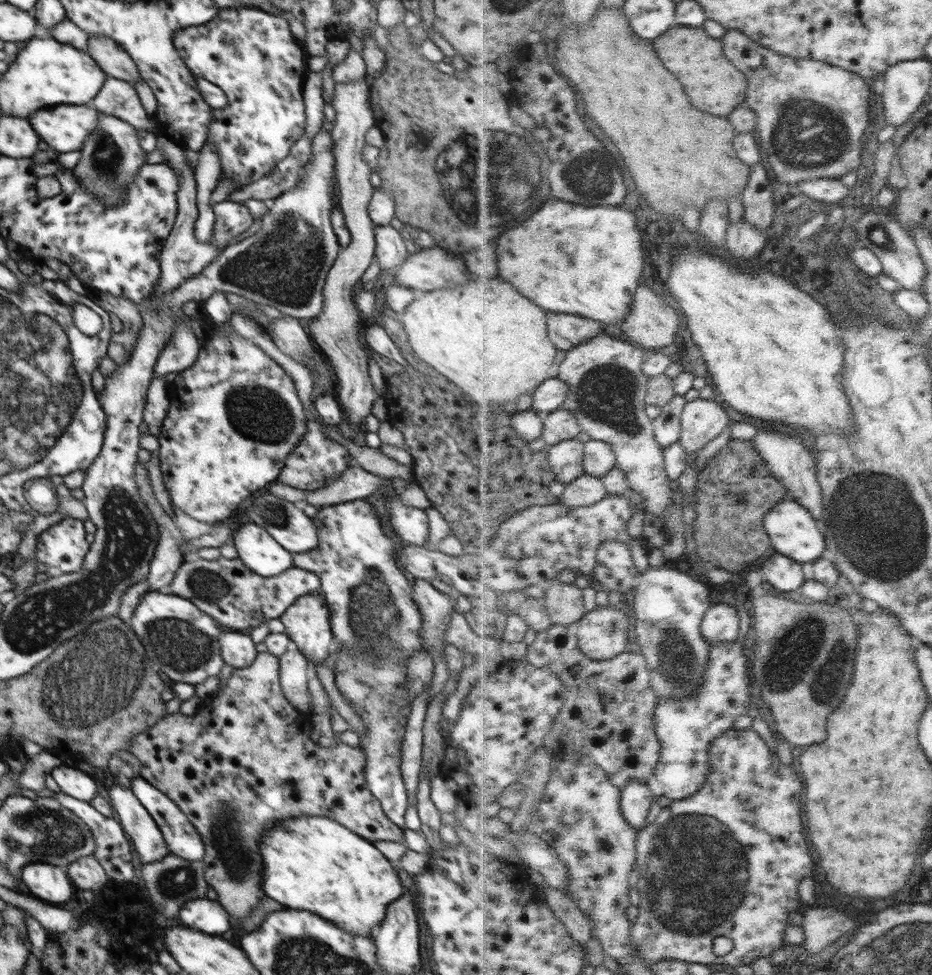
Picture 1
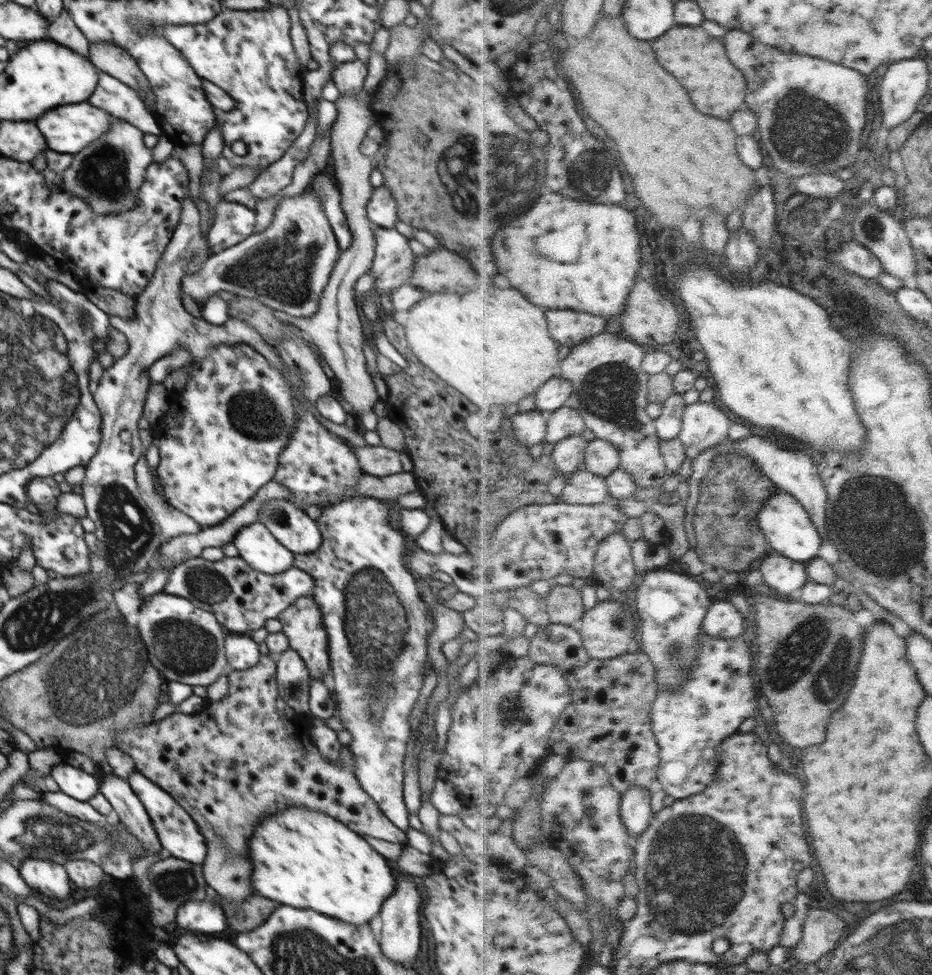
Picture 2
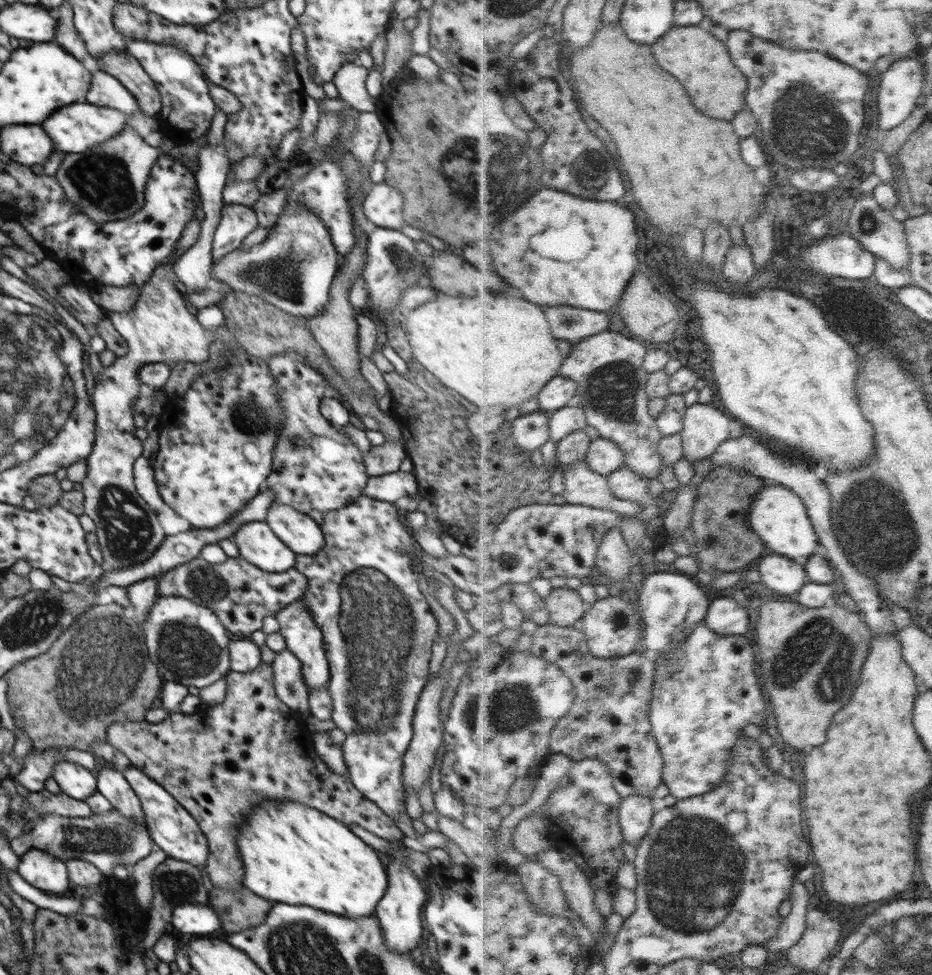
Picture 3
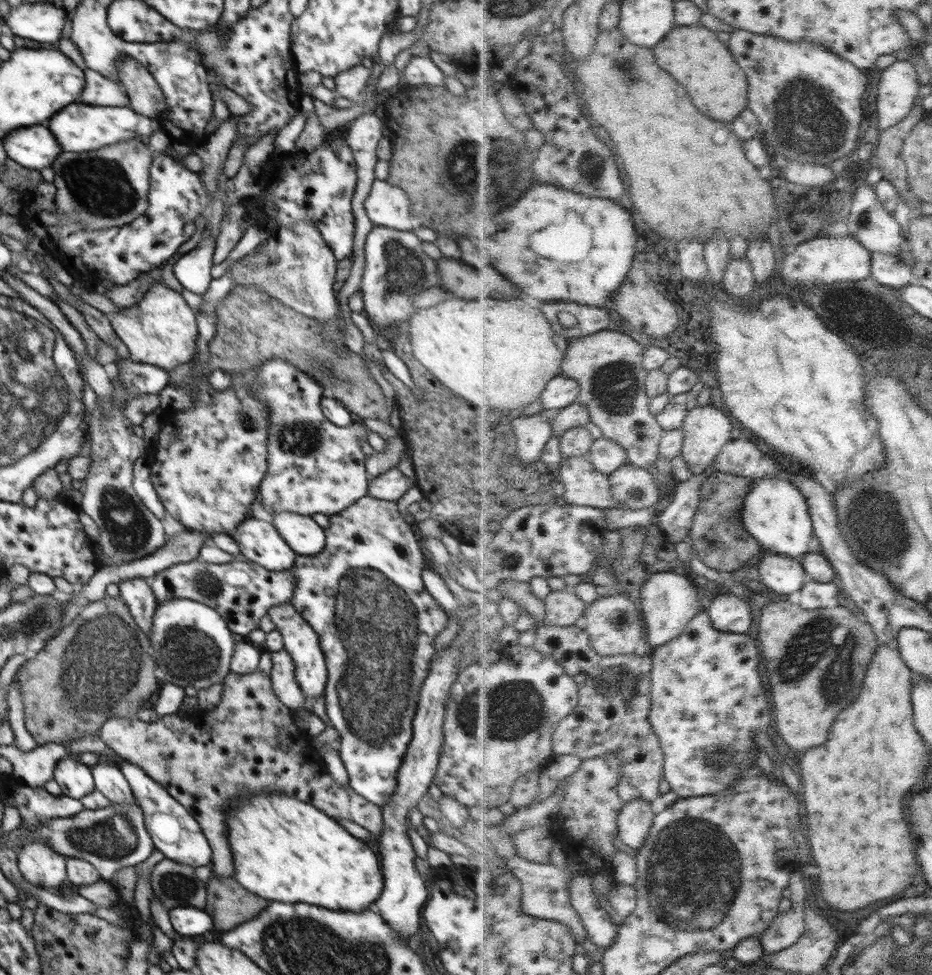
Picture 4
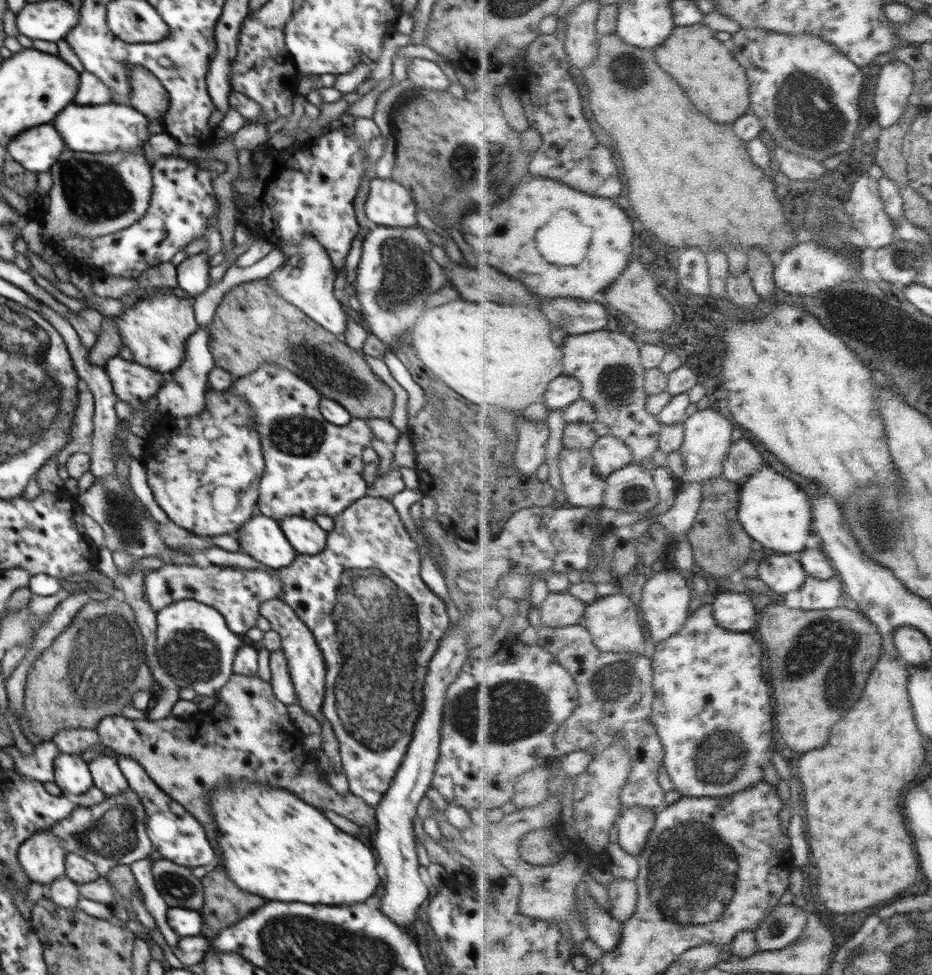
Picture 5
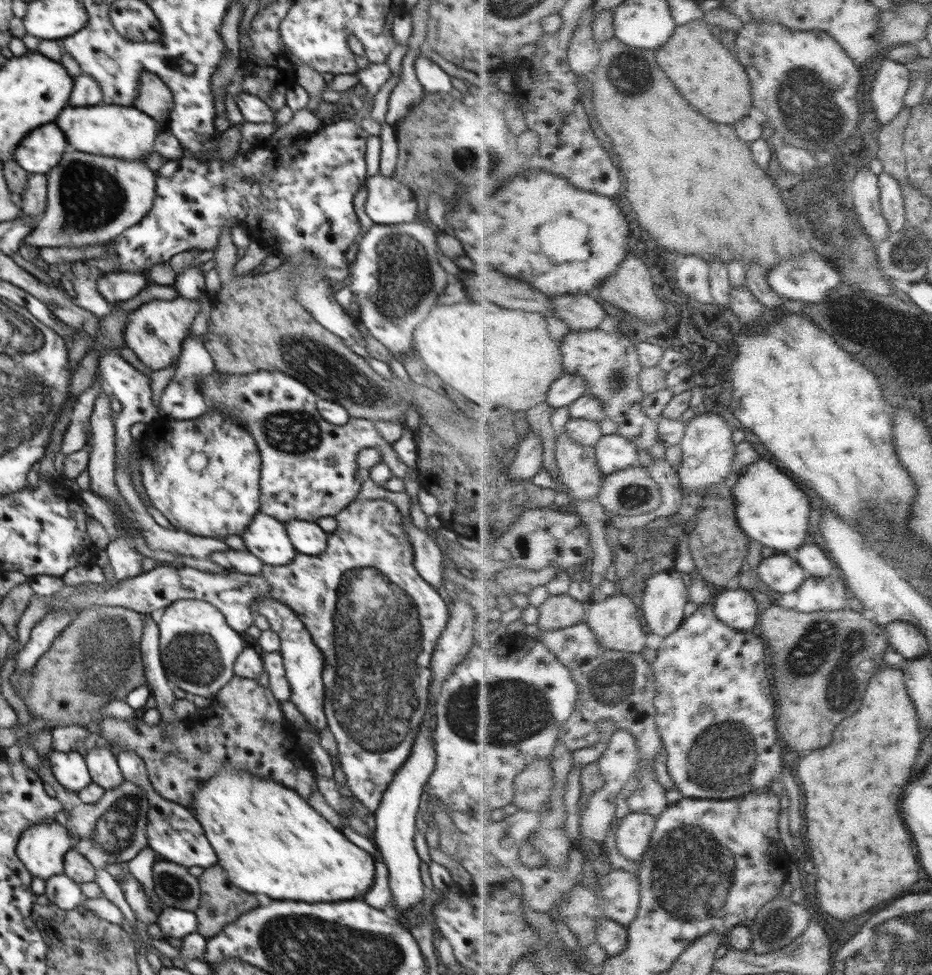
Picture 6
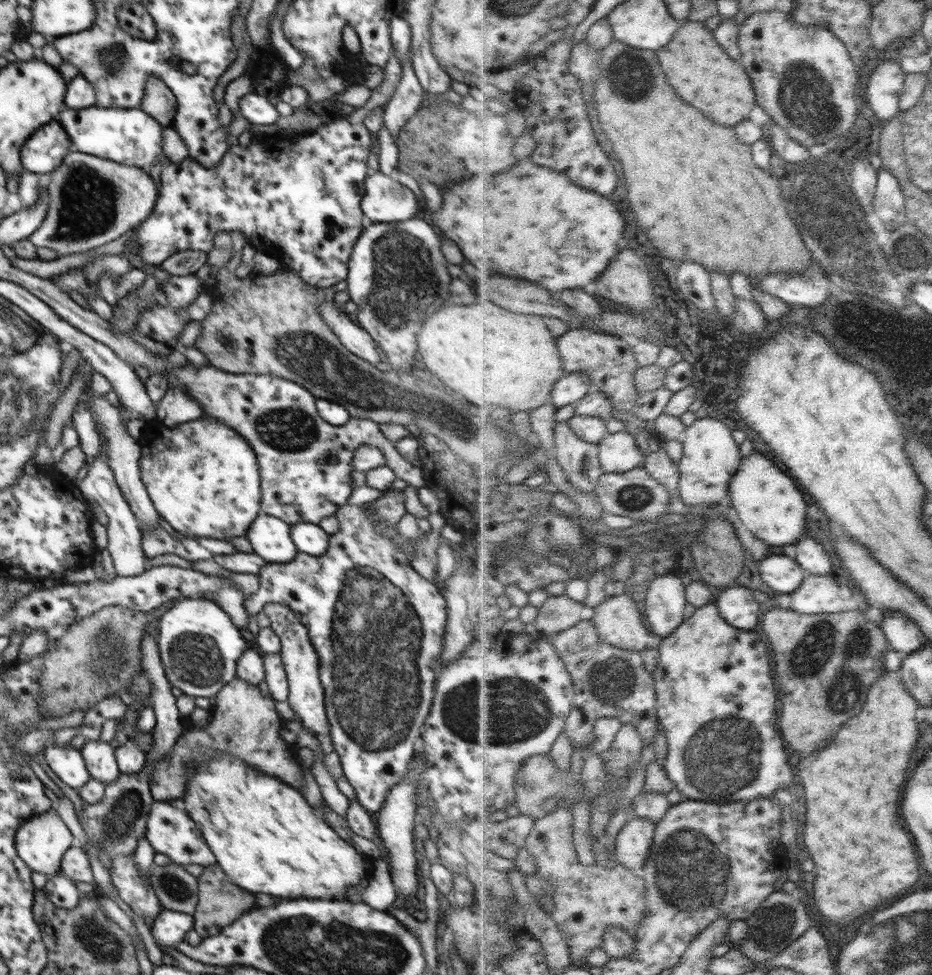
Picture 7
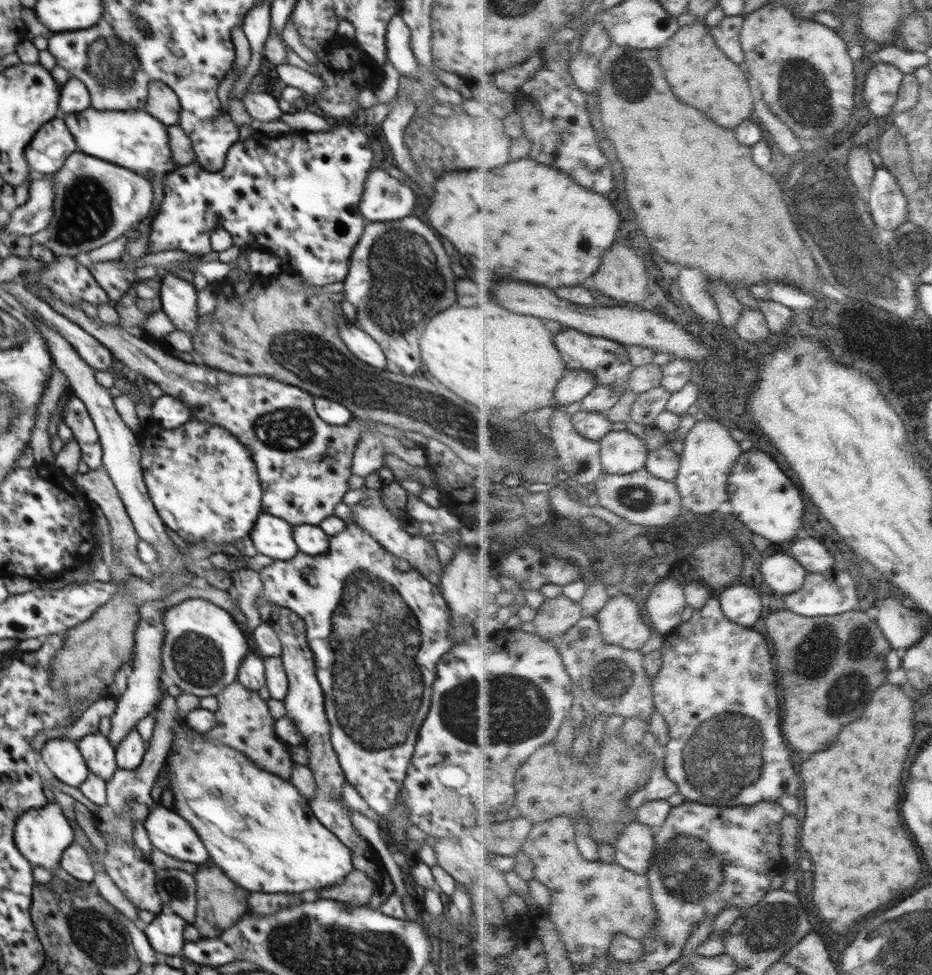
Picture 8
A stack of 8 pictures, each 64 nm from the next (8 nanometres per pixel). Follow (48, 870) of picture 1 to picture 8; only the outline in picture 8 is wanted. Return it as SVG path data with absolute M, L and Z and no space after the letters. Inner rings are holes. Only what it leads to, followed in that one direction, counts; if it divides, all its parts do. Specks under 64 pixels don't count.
M50 803L41 808L32 808L24 812L17 819L13 834L14 844L22 856L30 861L33 868L44 867L53 872L60 866L60 859L64 850L75 840L74 829L64 816L61 806Z

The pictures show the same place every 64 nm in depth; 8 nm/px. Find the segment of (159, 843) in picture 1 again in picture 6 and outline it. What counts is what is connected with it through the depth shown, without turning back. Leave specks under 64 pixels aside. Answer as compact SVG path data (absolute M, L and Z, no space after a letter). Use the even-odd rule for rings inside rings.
M110 746L93 747L90 751L83 750L84 761L89 771L91 780L111 790L121 786L124 778L117 764L115 750Z

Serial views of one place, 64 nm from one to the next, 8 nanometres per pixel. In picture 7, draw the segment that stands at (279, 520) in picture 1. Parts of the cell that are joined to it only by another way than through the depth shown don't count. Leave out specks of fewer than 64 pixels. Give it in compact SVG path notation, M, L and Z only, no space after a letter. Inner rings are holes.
M296 522L290 525L292 541L298 552L310 556L320 556L329 548L329 534L318 524L312 522Z

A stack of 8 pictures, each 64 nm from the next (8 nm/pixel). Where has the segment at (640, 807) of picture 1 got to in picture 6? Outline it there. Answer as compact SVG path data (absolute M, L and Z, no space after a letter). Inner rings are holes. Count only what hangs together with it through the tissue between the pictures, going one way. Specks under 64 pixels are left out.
M632 812L622 822L617 833L622 854L642 863L656 832L658 818L649 813Z

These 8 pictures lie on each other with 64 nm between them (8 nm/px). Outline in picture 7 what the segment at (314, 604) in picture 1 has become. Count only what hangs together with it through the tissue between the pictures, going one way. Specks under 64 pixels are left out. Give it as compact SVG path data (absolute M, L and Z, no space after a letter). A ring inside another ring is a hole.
M268 602L262 612L268 615L271 625L269 626L281 640L281 661L287 674L289 684L288 704L295 714L295 718L302 722L302 726L312 732L318 738L320 745L320 754L322 754L322 762L326 766L326 770L330 776L337 781L343 776L343 769L339 760L339 755L335 752L330 736L330 723L327 719L325 709L325 692L320 682L320 660L318 654L310 642L308 629L302 624L298 614L290 607Z

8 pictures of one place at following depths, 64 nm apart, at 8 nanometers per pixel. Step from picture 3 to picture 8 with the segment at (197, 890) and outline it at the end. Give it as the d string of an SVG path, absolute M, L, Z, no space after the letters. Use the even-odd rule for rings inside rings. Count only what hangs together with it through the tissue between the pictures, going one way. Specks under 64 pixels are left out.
M156 869L156 892L167 911L184 918L190 925L196 918L195 879L181 869Z

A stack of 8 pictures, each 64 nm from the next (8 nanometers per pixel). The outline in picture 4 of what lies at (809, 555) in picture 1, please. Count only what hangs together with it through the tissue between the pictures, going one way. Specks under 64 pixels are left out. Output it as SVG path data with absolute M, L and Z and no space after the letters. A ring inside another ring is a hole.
M764 477L756 481L752 493L746 497L744 523L763 546L794 558L810 552L810 540L816 534L808 496L796 483L784 478Z

